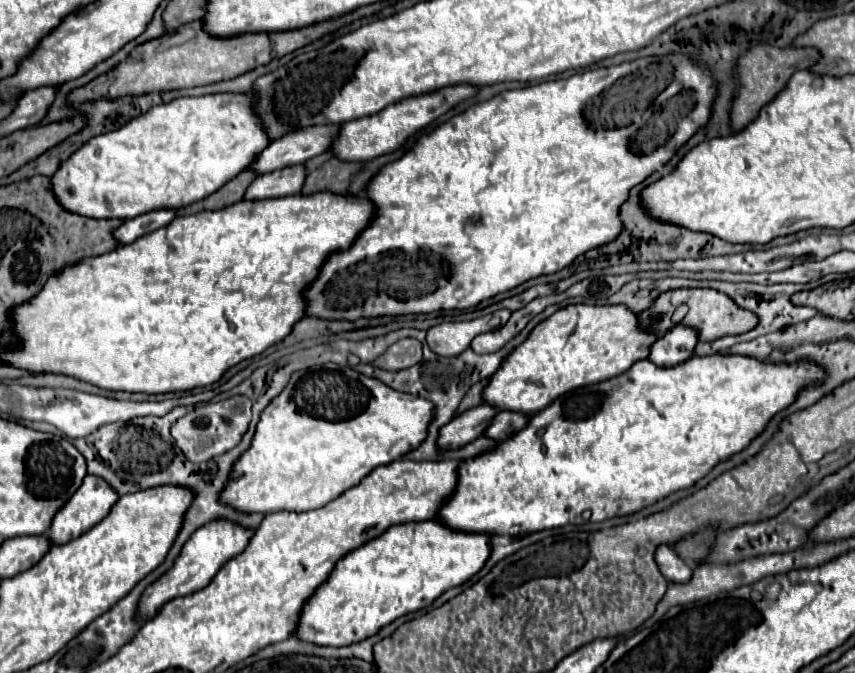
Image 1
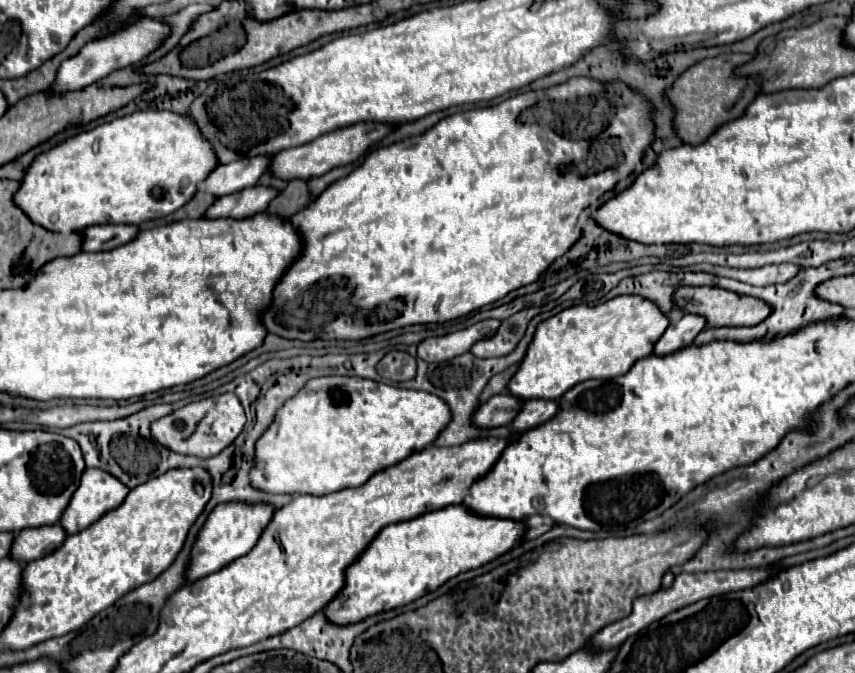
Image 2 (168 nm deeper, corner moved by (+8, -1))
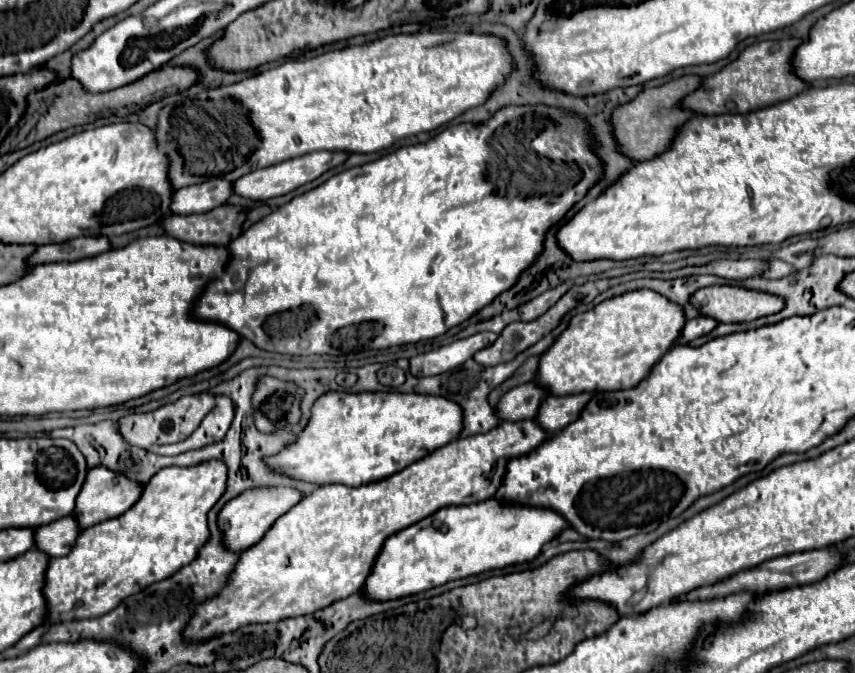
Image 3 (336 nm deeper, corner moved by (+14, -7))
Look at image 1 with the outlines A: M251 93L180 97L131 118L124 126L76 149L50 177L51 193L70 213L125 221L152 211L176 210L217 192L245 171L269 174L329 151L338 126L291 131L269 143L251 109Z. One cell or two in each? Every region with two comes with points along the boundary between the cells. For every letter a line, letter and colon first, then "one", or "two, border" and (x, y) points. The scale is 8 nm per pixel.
A: two, border (269, 145), (266, 145), (253, 158), (247, 166), (247, 170)

